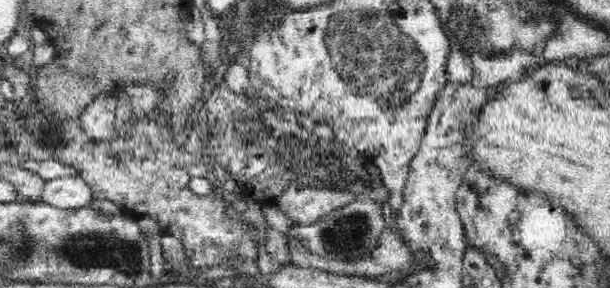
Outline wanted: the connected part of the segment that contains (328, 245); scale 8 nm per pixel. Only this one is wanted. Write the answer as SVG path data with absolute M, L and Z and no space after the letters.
M358 199L342 208L333 210L328 216L318 219L313 225L294 227L285 236L304 236L309 244L310 252L320 256L346 256L347 260L354 262L356 258L372 252L380 240L382 230L387 228L382 209L374 200Z

